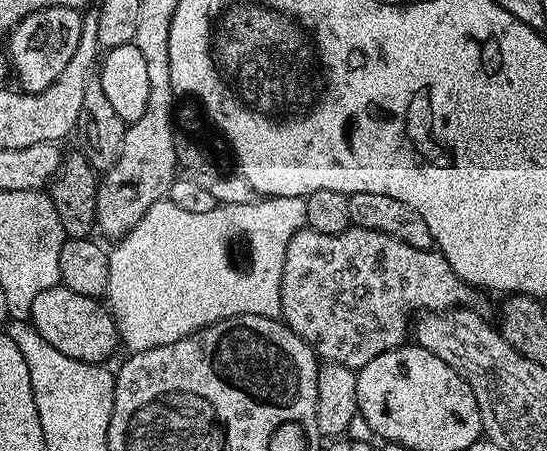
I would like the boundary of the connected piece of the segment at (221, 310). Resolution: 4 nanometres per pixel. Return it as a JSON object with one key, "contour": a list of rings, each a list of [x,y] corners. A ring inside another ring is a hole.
{"contour":[[[264,196],[259,200],[246,204],[226,204],[215,205],[212,212],[184,212],[184,208],[176,208],[168,200],[163,200],[152,204],[148,212],[124,235],[123,238],[117,239],[115,250],[109,251],[110,263],[108,264],[108,288],[105,297],[110,298],[108,309],[114,315],[114,322],[118,326],[118,336],[123,347],[127,346],[127,351],[139,354],[152,348],[160,348],[164,344],[172,344],[192,332],[196,332],[205,326],[216,324],[225,318],[240,316],[241,314],[251,314],[252,316],[268,316],[269,318],[281,319],[282,301],[280,300],[280,280],[284,272],[284,256],[288,252],[288,240],[296,236],[298,230],[307,229],[306,225],[306,199],[297,198],[296,196],[276,196],[275,198]],[[243,238],[246,241],[246,254],[250,259],[247,260],[246,266],[237,266],[234,258],[230,255],[230,242],[238,242]]]}

